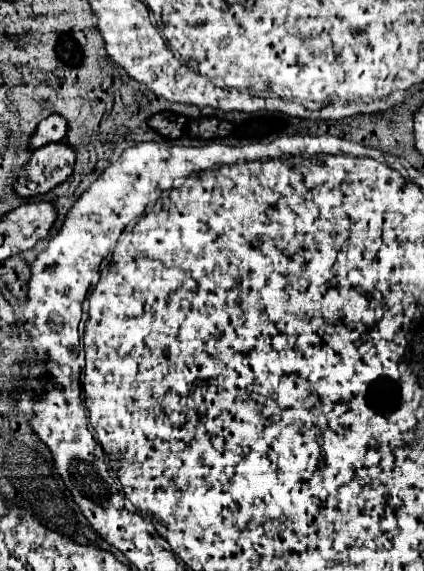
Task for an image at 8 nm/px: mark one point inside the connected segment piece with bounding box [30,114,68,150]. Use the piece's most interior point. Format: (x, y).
(54, 128)

